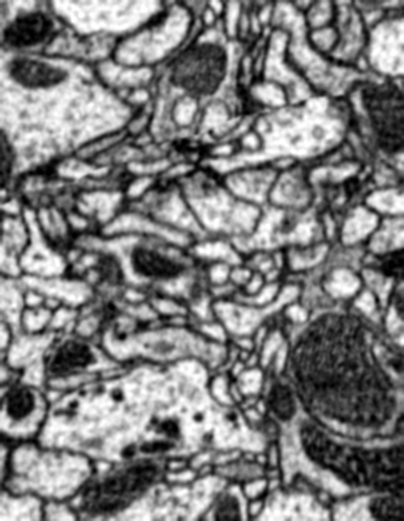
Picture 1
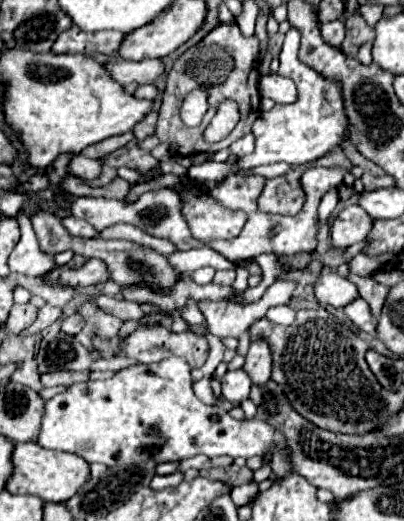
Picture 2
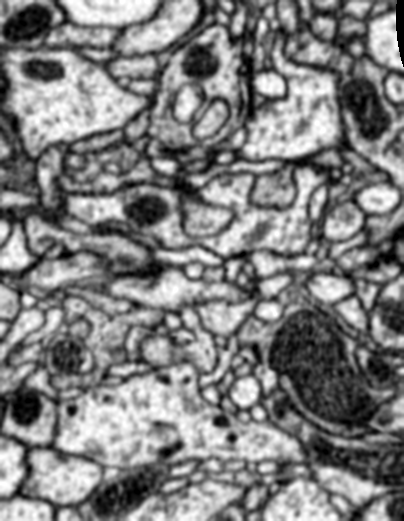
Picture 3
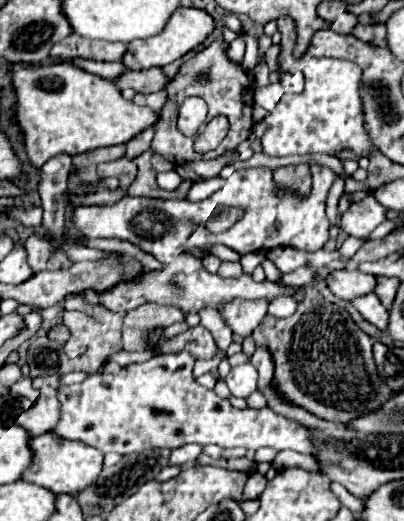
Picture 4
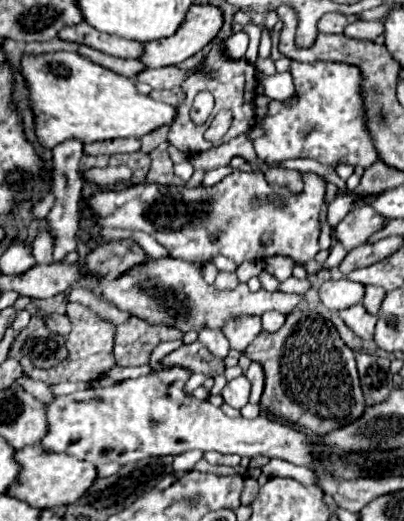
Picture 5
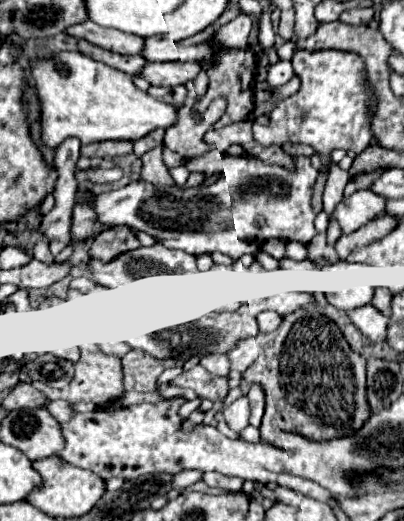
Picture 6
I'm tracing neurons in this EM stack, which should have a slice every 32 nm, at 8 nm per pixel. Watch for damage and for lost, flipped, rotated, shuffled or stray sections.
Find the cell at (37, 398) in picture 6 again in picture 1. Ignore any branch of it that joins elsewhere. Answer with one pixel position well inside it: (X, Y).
(0, 374)

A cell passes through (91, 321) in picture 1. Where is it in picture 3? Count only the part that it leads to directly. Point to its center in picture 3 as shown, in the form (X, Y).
(81, 328)

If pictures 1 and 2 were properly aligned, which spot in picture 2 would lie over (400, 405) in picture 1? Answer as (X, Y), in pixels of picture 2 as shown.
(396, 405)

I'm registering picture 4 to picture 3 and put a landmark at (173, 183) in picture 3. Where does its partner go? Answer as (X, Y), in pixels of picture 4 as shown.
(176, 196)

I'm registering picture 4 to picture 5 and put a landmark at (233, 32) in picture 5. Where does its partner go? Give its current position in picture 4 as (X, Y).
(230, 39)

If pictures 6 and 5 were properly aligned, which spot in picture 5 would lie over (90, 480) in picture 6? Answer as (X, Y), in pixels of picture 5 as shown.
(82, 468)

